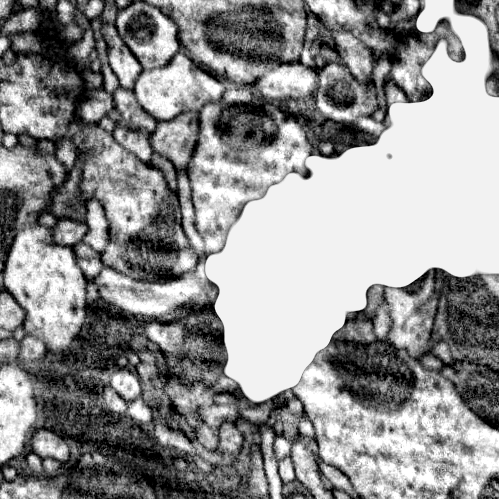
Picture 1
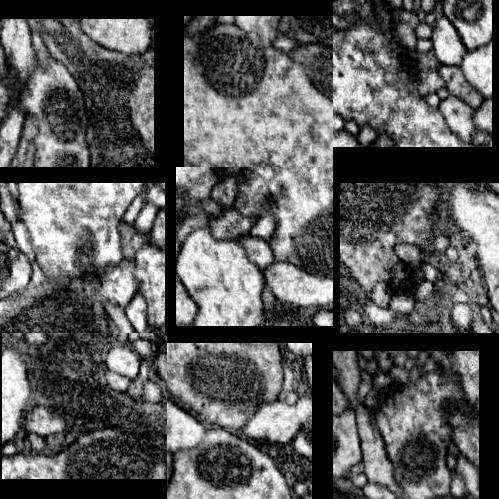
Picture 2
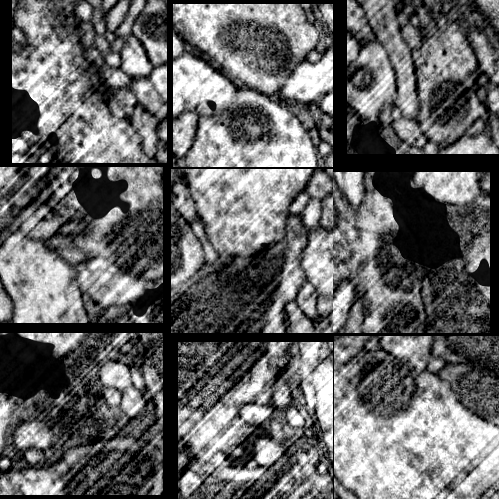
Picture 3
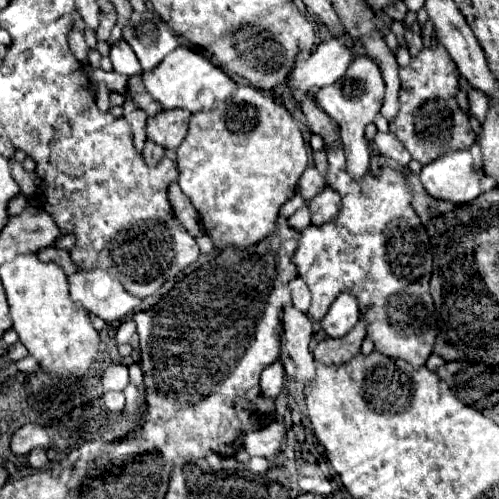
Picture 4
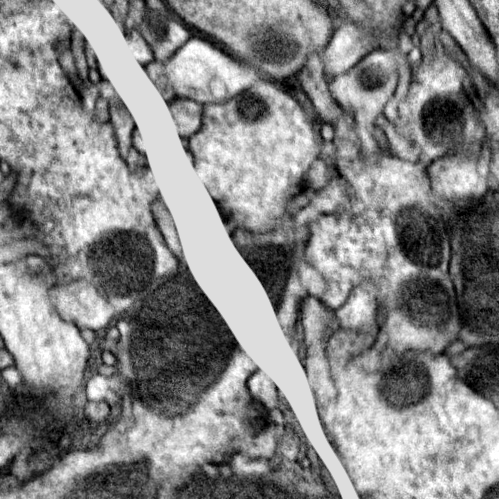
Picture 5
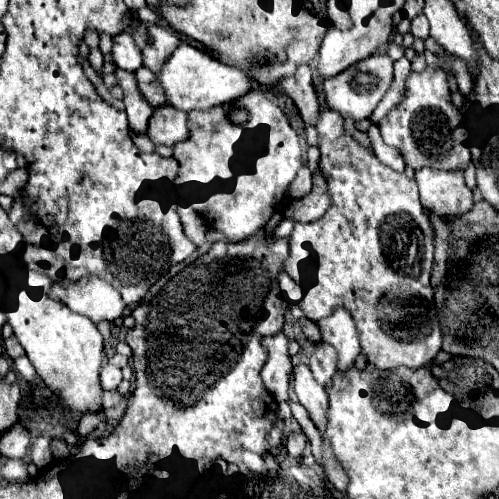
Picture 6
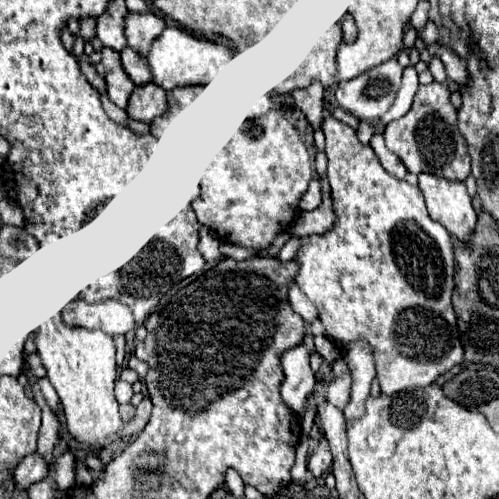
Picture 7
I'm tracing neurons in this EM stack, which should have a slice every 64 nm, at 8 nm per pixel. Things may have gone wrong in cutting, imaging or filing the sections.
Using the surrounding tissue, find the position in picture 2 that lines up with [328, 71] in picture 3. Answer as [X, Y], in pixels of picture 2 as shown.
[300, 409]

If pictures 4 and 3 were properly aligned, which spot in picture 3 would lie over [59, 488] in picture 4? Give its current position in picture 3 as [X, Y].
[55, 483]

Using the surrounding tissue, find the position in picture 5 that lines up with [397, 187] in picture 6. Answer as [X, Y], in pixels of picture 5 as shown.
[409, 179]

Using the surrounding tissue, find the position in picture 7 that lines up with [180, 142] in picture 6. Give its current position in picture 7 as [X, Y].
[161, 122]

